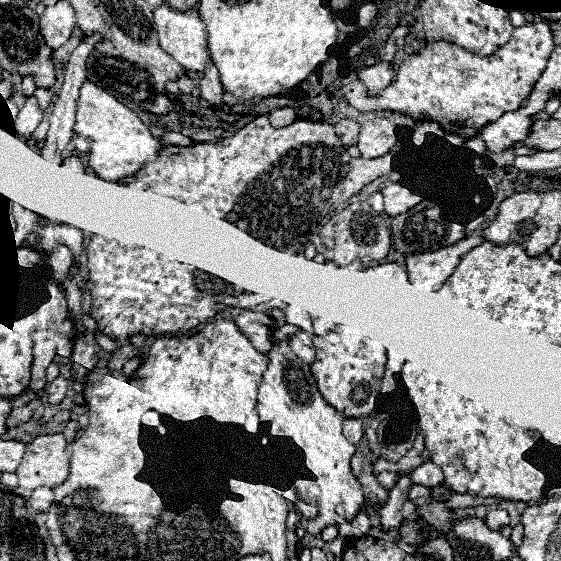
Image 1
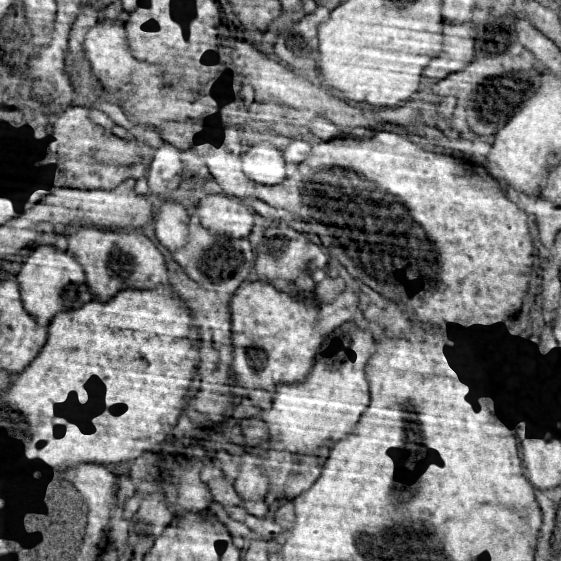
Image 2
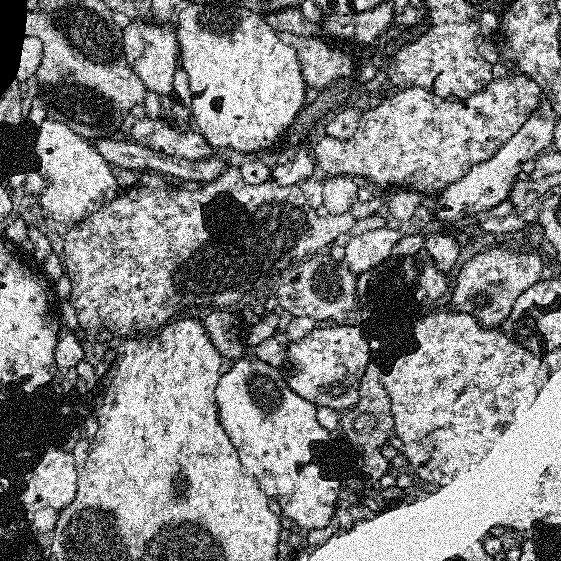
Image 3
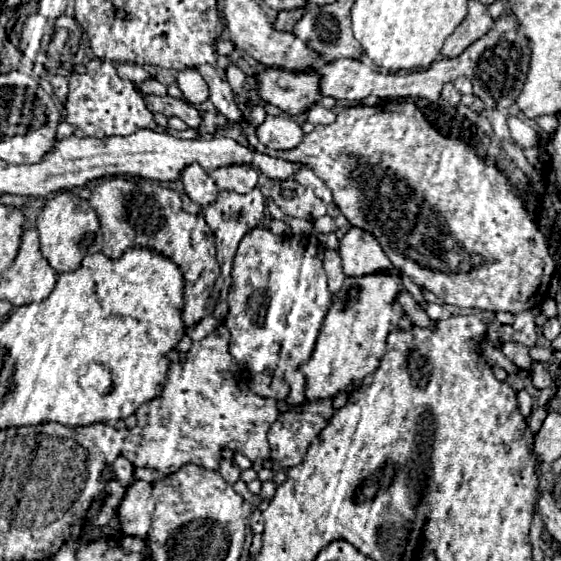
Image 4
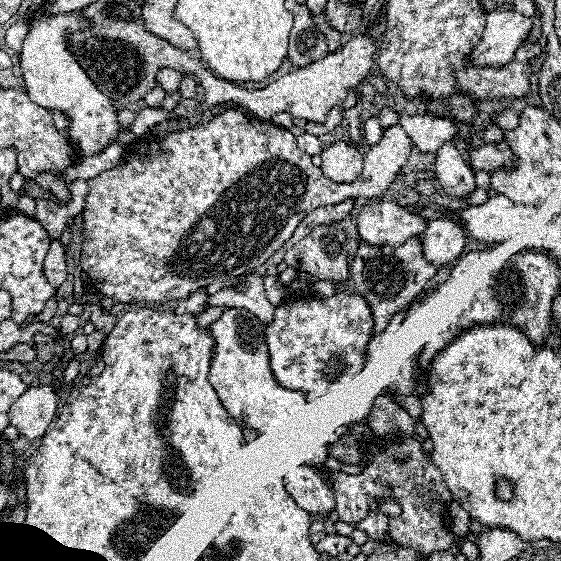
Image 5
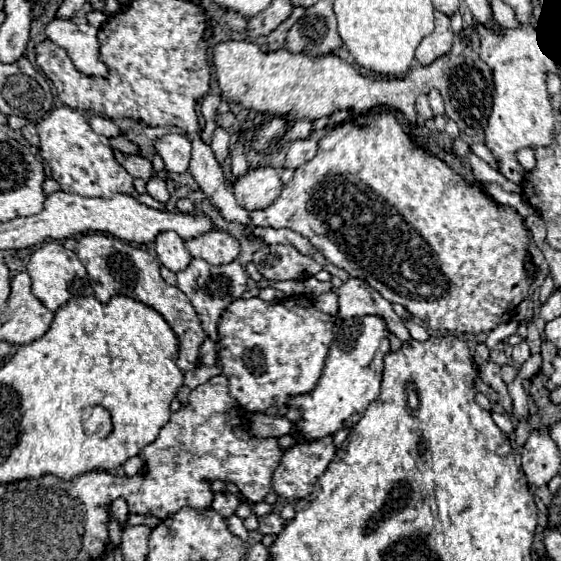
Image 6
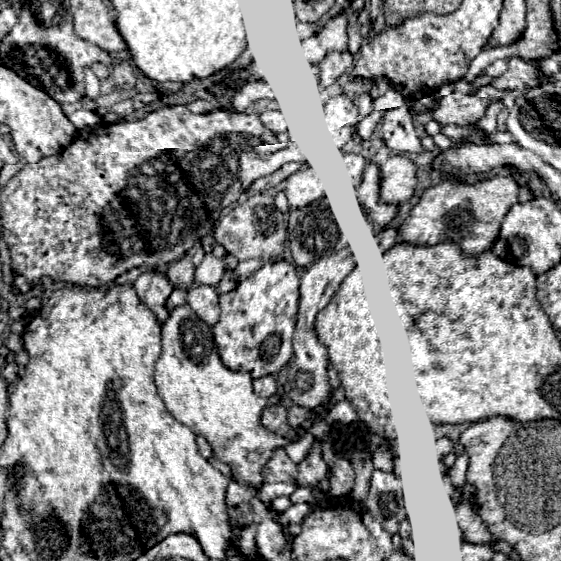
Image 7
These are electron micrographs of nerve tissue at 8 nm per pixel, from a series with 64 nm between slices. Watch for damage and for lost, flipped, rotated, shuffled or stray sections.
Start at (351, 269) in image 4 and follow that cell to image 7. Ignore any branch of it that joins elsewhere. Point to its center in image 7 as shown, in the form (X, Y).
(204, 300)

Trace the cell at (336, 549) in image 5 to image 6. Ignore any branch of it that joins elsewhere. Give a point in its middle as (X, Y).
(272, 525)

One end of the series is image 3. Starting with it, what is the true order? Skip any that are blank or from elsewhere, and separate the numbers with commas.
3, 1, 7, 2, 5, 6, 4

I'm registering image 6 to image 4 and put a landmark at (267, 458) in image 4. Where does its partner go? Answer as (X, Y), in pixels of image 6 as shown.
(269, 492)

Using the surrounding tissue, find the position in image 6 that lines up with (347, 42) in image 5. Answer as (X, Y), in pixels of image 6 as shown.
(256, 43)

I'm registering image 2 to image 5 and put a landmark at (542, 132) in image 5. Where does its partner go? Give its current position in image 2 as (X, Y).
(76, 126)

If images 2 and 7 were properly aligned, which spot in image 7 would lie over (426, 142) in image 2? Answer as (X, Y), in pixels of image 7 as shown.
(133, 114)

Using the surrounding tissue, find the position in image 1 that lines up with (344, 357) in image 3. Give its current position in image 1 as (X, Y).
(365, 357)

